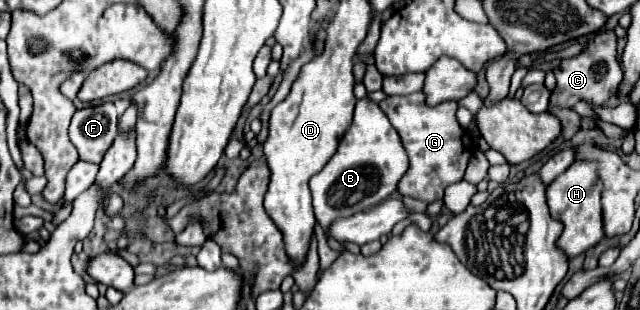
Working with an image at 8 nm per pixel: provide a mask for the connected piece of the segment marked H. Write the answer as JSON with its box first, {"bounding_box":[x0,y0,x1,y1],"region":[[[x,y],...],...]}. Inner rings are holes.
{"bounding_box":[546,160,602,258],"region":[[[576,160],[562,176],[558,176],[548,188],[546,188],[546,202],[550,208],[550,216],[558,222],[562,222],[564,230],[560,238],[556,240],[556,246],[566,254],[566,258],[576,258],[588,248],[596,246],[602,238],[602,210],[600,210],[600,194],[602,186],[598,184],[598,176],[590,162]]]}

